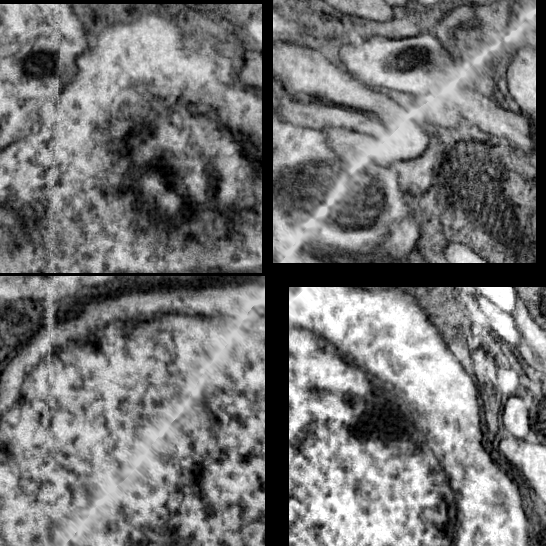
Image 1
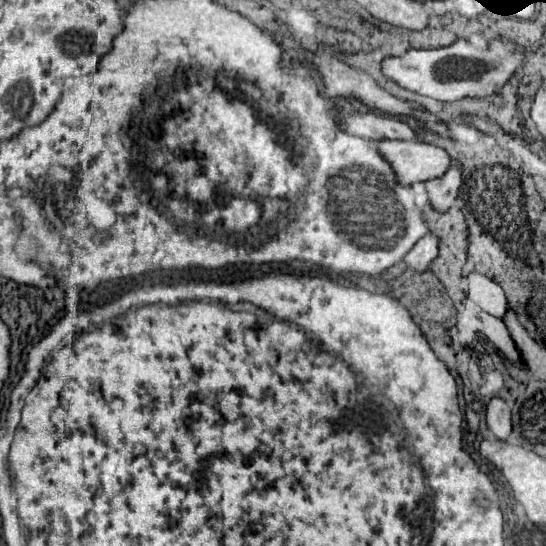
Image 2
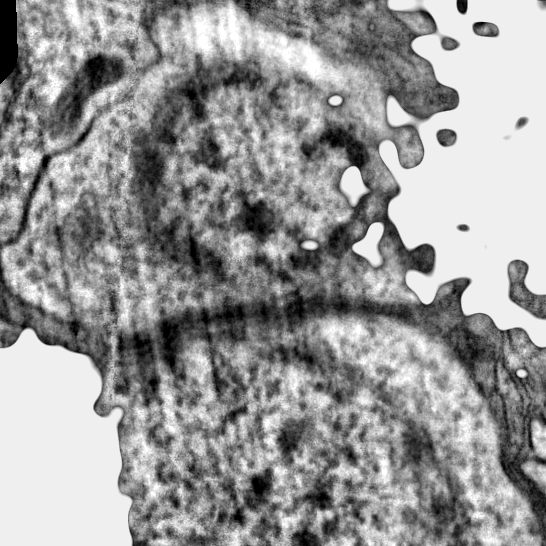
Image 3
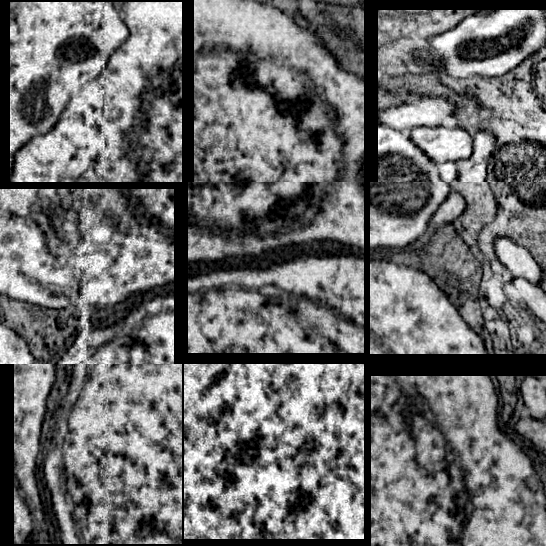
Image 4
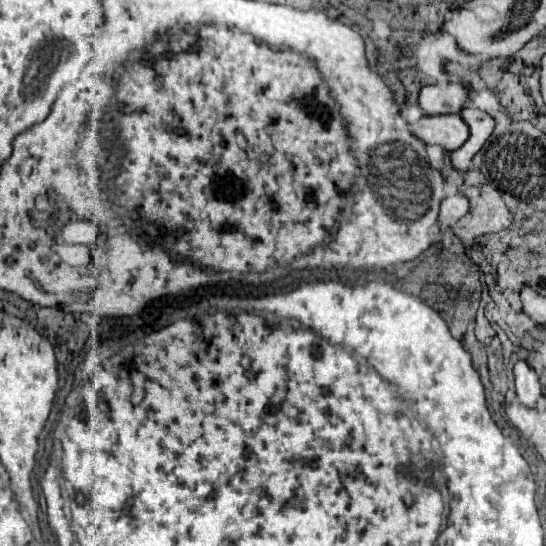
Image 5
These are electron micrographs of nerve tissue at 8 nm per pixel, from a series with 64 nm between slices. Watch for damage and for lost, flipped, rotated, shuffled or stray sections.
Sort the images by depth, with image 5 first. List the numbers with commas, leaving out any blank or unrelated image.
5, 3, 4, 2, 1

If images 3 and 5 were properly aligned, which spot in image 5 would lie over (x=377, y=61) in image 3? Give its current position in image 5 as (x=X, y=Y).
(x=335, y=20)

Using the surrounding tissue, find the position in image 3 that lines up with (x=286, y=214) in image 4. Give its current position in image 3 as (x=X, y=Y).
(x=308, y=261)

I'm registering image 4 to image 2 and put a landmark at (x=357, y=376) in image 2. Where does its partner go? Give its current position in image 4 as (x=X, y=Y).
(x=388, y=344)

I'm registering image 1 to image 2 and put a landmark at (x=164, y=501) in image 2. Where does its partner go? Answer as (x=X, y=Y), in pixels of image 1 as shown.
(x=162, y=504)

